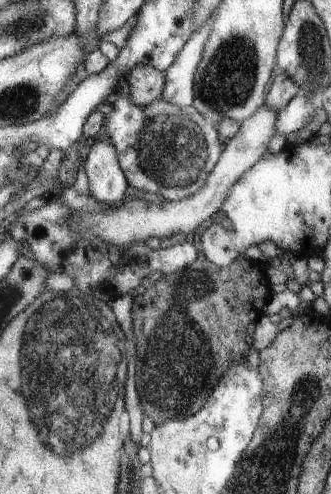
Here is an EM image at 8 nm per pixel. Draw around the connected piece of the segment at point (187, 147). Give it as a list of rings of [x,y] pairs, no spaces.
[[[130,94],[113,96],[105,110],[103,127],[106,137],[116,149],[118,165],[126,178],[127,185],[138,191],[156,193],[170,201],[182,201],[194,195],[196,191],[200,191],[215,167],[216,157],[221,155],[215,127],[208,123],[194,106],[181,108],[159,97],[148,105],[136,105],[132,103]]]

